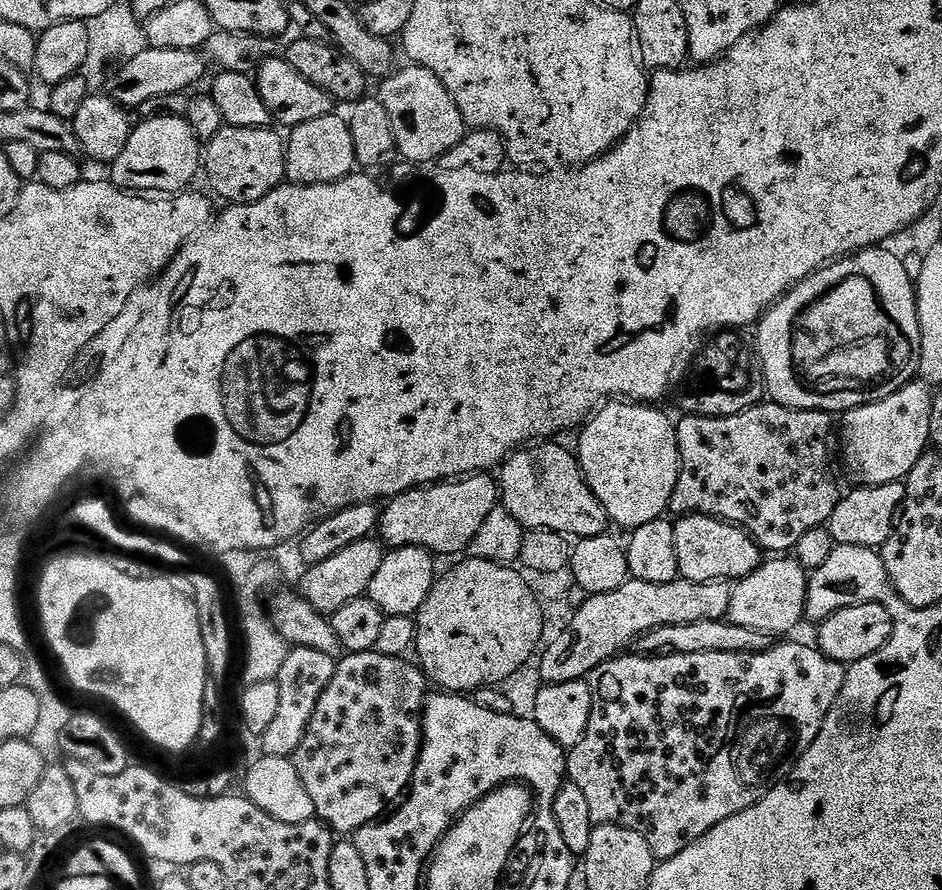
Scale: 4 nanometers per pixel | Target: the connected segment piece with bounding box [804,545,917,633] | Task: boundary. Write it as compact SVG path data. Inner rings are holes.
M837 545L827 556L822 566L809 575L807 604L804 607L805 617L814 624L819 624L830 614L846 606L885 603L890 614L893 633L900 628L901 622L906 622L908 616L913 616L917 609L911 608L905 600L897 595L889 582L884 560L875 549Z

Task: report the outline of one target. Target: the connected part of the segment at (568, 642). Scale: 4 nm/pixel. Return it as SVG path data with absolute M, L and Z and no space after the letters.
M629 578L618 590L588 596L585 604L572 613L573 621L567 627L554 646L543 649L540 660L540 676L544 684L557 684L558 682L574 682L591 676L593 670L602 662L613 659L617 654L623 653L624 648L645 636L652 628L674 626L686 622L702 622L703 620L723 620L728 615L733 585L728 582L709 582L699 584L686 579L675 580L669 584L651 584Z

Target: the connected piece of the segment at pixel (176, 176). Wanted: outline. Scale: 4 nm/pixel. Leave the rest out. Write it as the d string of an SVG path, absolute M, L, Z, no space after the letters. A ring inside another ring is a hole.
M178 116L144 118L133 127L126 150L110 165L111 183L133 194L175 194L185 191L202 168L202 144L187 120Z

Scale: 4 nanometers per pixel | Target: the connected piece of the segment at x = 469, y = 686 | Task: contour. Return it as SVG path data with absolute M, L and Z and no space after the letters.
M464 558L461 564L454 565L445 576L444 573L437 575L436 583L432 585L426 602L422 602L414 619L414 652L420 655L419 667L435 687L436 684L440 687L437 689L452 694L471 694L478 688L503 685L503 680L510 679L532 655L537 655L541 647L543 616L534 594L515 567L495 564L489 560Z

